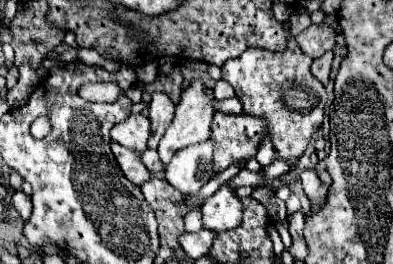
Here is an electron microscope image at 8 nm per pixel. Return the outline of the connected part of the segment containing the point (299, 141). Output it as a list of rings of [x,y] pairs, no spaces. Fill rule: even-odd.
[[[294,38],[288,40],[284,52],[268,52],[262,48],[248,48],[234,60],[228,60],[222,70],[222,80],[226,80],[238,100],[242,102],[242,112],[252,116],[262,116],[268,122],[274,150],[280,160],[292,168],[298,164],[300,156],[308,148],[312,134],[320,128],[326,106],[324,86],[310,74],[312,58],[308,58]]]

